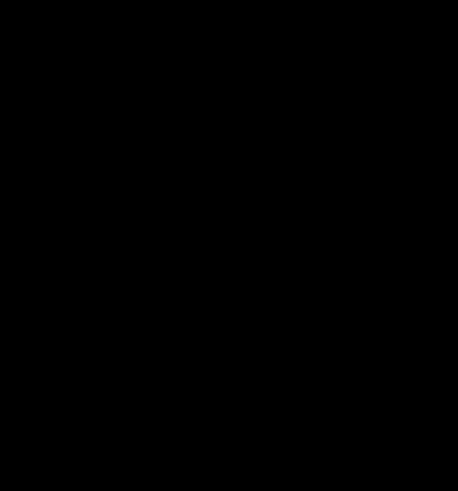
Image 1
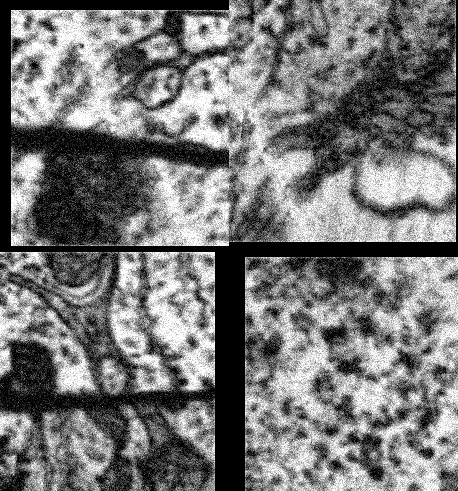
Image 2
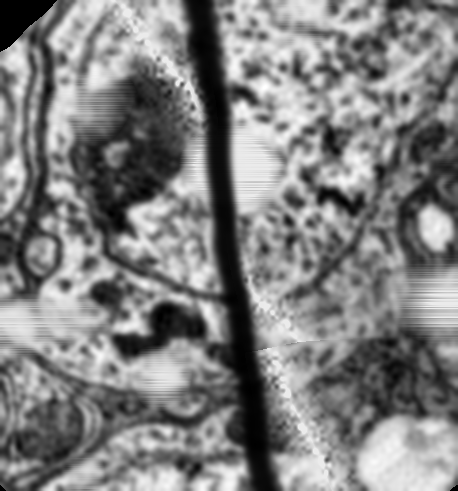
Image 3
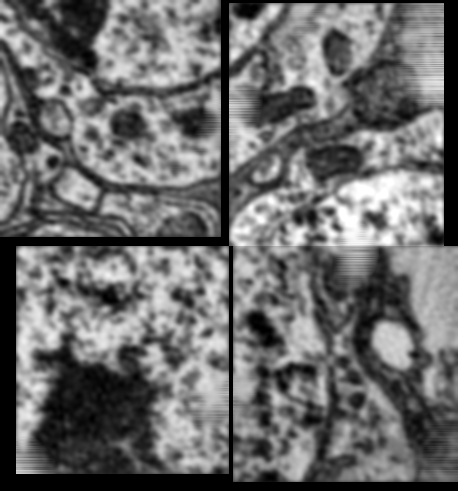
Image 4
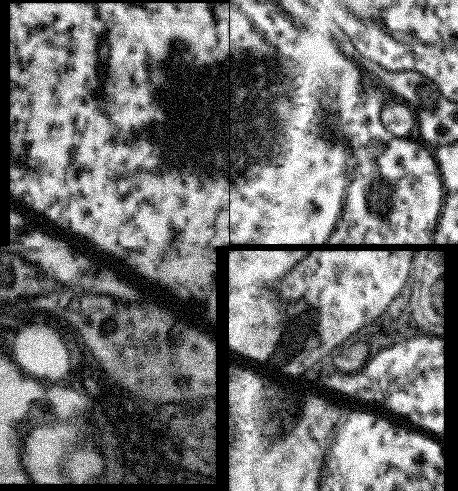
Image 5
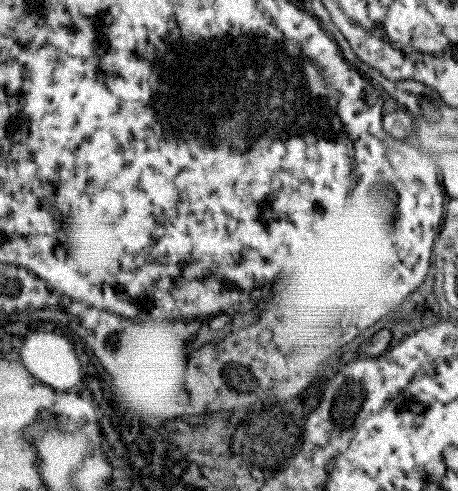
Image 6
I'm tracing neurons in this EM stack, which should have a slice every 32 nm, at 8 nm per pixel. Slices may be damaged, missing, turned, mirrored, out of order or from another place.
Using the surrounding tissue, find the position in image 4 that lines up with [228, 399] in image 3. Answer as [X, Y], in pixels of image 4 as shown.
[295, 146]

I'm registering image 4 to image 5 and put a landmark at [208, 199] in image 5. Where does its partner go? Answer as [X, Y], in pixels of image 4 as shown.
[173, 434]

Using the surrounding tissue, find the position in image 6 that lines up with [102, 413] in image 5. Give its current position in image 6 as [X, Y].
[110, 423]

